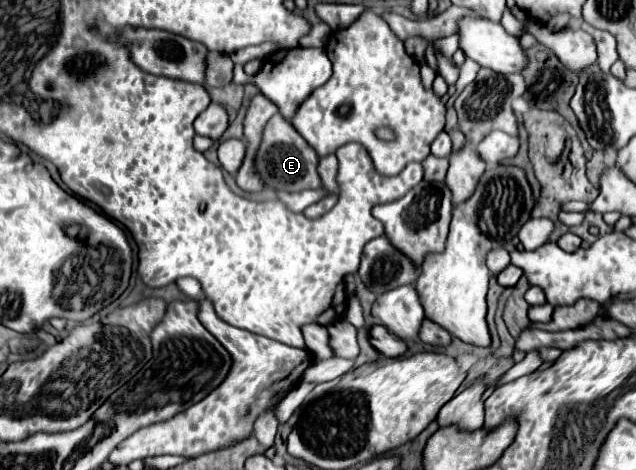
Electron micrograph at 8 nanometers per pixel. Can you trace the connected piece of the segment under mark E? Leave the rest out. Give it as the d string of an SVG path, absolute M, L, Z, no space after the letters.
M274 114L262 132L262 142L256 150L256 174L264 182L266 188L272 188L276 192L300 192L308 188L320 188L320 176L316 172L318 166L318 154L314 148L298 134L298 130L284 120L280 114Z

